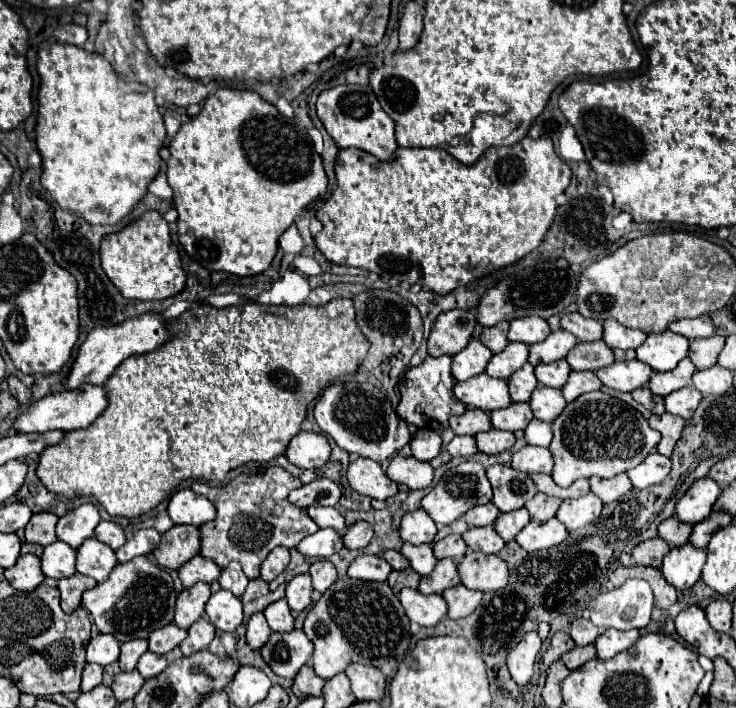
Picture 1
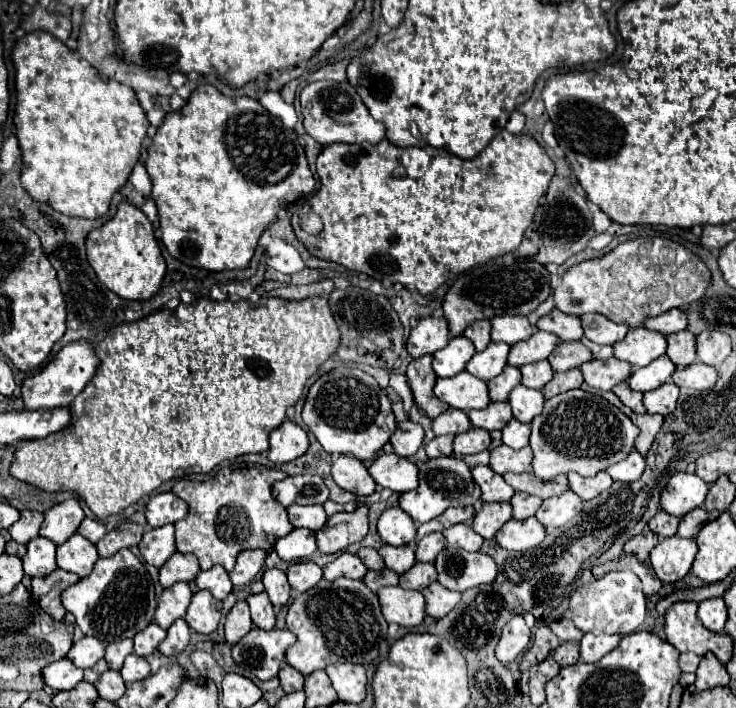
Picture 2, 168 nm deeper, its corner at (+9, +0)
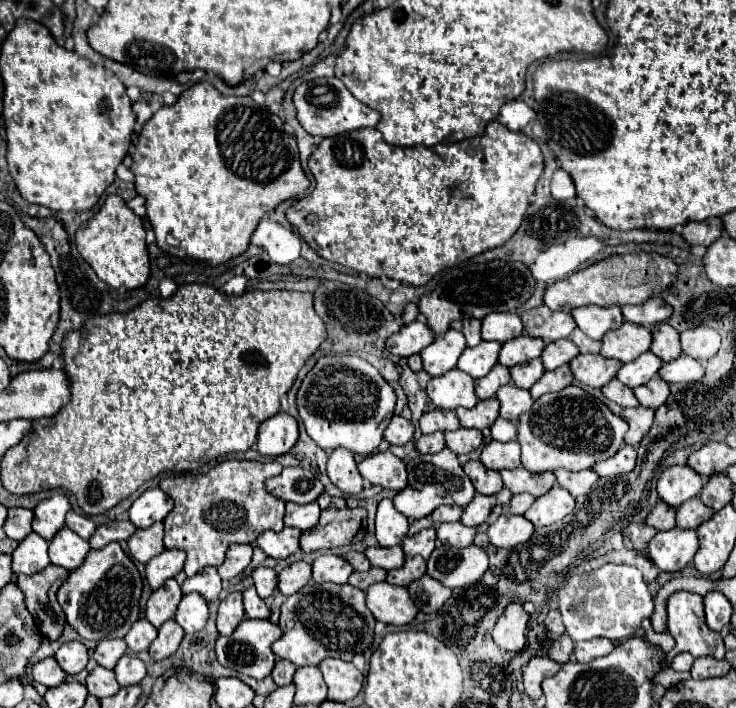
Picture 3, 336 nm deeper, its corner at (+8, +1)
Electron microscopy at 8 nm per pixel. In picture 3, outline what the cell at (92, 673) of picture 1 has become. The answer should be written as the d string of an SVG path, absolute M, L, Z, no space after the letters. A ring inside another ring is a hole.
M54 657L50 659L44 659L44 661L38 661L34 667L32 667L32 677L34 681L46 685L46 687L56 687L56 685L62 685L66 683L68 679L68 673L64 673L58 665L58 661Z

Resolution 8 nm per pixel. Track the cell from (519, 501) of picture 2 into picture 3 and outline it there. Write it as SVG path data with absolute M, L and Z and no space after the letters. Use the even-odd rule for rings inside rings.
M520 493L520 495L514 495L512 501L502 507L502 511L506 515L524 515L532 503L534 503L534 497L530 493Z

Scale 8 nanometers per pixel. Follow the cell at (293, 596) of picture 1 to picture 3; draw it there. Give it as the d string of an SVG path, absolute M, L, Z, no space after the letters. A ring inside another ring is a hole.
M260 567L252 573L252 579L254 579L254 587L262 599L270 597L274 593L274 589L278 587L278 575L274 569Z

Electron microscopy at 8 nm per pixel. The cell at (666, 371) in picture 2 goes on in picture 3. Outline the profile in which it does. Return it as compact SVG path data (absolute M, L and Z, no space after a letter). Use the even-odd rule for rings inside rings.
M648 351L648 353L644 353L644 357L640 357L632 363L624 363L620 369L620 375L616 375L616 377L626 387L636 389L640 385L646 385L652 377L656 377L660 371L660 365L664 365L662 359L656 357L652 351Z

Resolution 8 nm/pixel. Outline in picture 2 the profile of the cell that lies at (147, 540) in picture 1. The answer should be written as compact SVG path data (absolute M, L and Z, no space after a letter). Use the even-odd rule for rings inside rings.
M127 522L127 526L107 532L107 538L103 538L103 542L97 542L97 552L103 558L113 556L121 548L137 546L141 542L141 538L143 538L143 526Z

